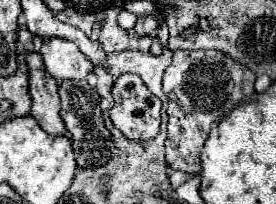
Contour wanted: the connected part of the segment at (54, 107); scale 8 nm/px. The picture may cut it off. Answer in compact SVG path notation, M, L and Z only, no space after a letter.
M23 25L19 27L17 43L23 45L27 51L23 51L27 69L29 69L29 93L31 93L31 115L43 125L47 133L53 135L67 135L67 129L59 117L59 95L57 95L57 83L49 73L45 73L45 67L41 65L41 55L31 51L31 39L33 35Z

